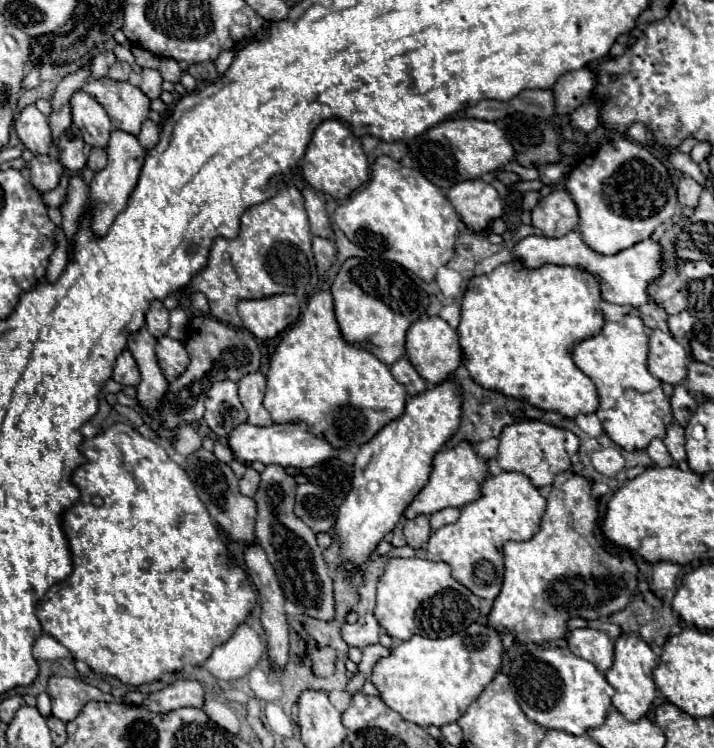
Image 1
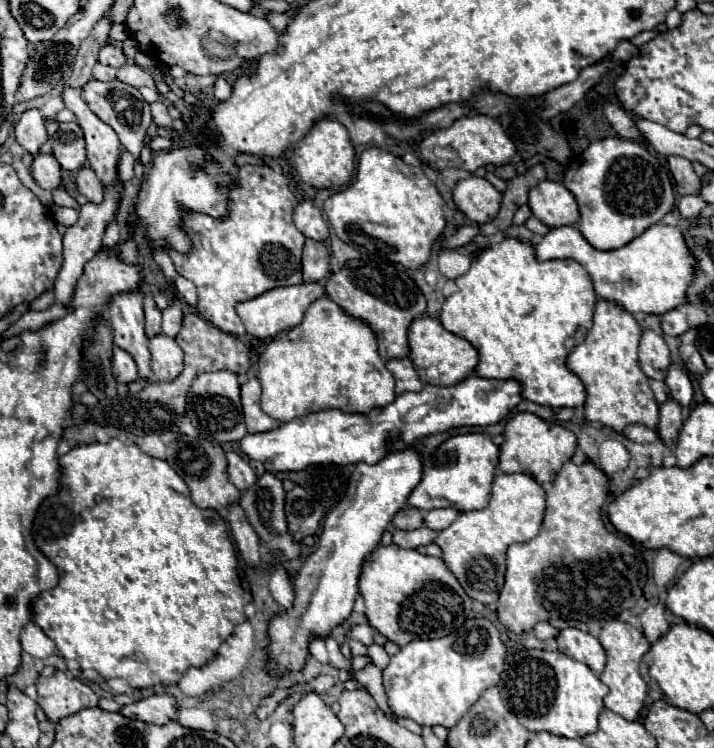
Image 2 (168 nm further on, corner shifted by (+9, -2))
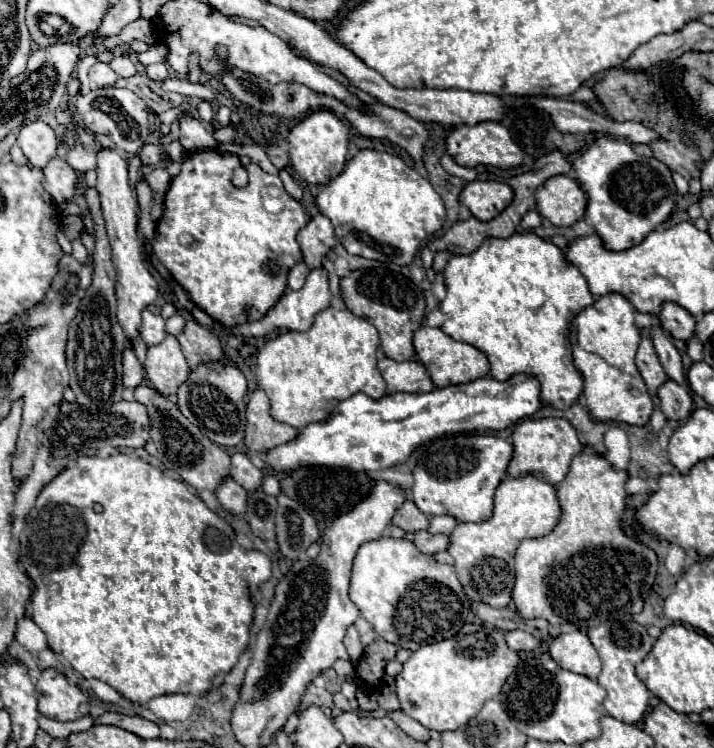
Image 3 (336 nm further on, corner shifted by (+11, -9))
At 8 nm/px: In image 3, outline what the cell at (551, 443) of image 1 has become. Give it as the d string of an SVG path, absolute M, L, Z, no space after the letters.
M525 418L523 422L517 424L511 440L513 440L515 452L507 468L509 476L519 478L519 476L535 474L549 484L559 484L569 472L569 464L573 456L577 456L583 450L577 430L565 418L543 418L543 420Z

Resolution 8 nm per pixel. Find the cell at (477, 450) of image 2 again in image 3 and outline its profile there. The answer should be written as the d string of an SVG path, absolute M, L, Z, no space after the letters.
M451 434L433 440L413 468L413 502L427 516L449 514L459 522L485 522L493 514L493 494L507 474L513 446L491 434Z

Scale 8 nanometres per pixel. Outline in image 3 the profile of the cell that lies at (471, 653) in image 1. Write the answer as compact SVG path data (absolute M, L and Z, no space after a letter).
M465 624L461 632L457 632L457 636L449 640L441 640L437 644L421 646L403 664L403 672L395 678L401 710L429 730L437 730L437 732L457 730L463 724L467 724L473 716L477 716L485 700L493 700L501 694L505 680L515 672L517 664L519 664L519 654L505 644L505 634L501 630L487 624Z

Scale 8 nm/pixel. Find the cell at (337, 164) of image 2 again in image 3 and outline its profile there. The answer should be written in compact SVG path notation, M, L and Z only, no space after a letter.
M319 110L297 122L289 136L287 148L291 156L291 164L301 182L307 184L327 184L335 176L339 176L347 162L347 146L349 146L349 126L331 110Z

